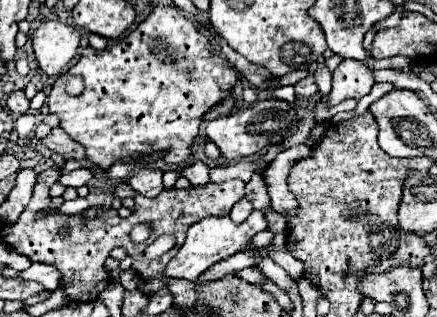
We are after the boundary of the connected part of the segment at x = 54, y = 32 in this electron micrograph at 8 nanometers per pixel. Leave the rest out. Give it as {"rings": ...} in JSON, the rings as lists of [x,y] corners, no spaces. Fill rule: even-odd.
{"rings":[[[46,20],[32,38],[32,50],[38,60],[38,66],[48,76],[62,72],[62,68],[76,54],[78,44],[78,30],[58,20]]]}

